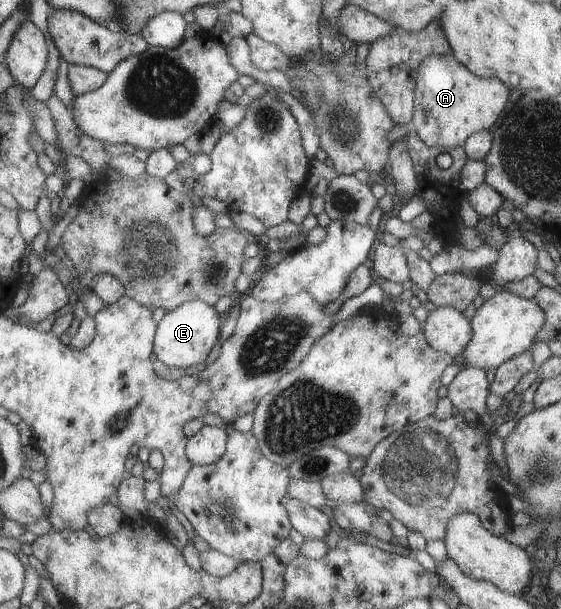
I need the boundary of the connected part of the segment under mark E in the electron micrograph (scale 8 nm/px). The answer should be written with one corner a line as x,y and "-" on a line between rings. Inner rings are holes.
199,300
183,302
173,310
164,312
164,316
157,323
152,339
152,352
157,360
167,367
181,367
197,363
205,363
205,358
215,342
218,341
219,317
213,306

